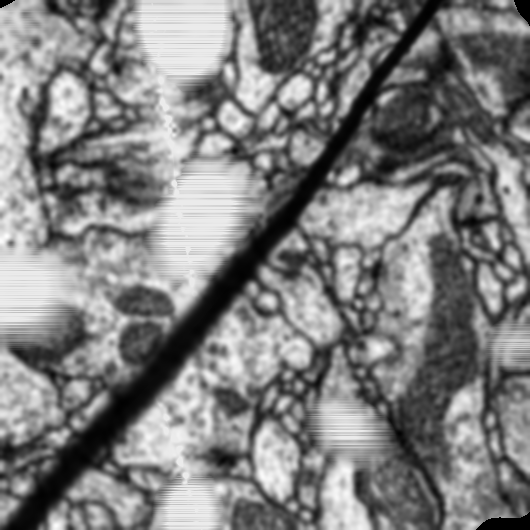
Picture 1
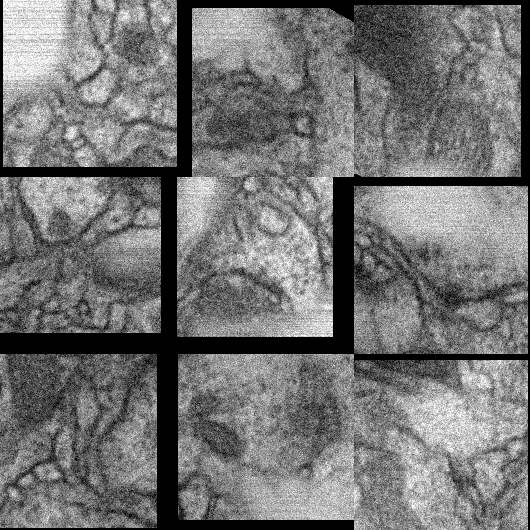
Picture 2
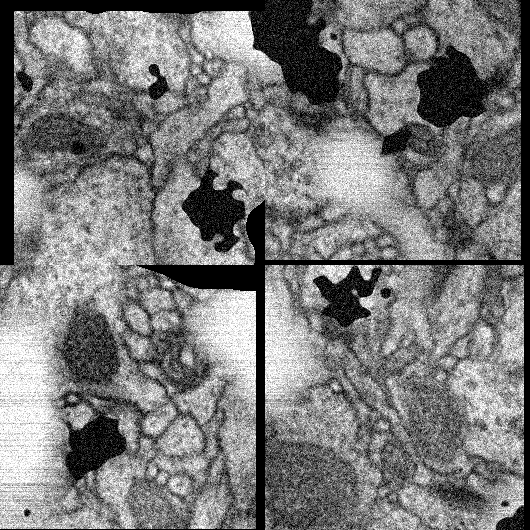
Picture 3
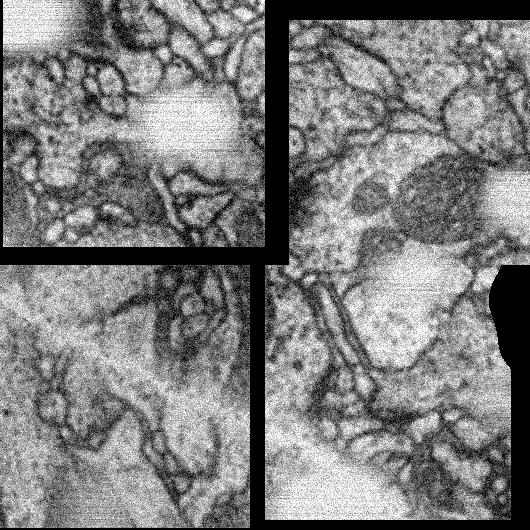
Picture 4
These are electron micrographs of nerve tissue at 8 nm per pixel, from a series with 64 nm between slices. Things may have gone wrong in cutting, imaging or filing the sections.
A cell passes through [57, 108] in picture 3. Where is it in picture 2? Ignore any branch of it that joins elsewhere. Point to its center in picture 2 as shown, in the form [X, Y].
[231, 122]

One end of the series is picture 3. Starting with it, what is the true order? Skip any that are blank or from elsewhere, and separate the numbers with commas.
3, 2, 1, 4

